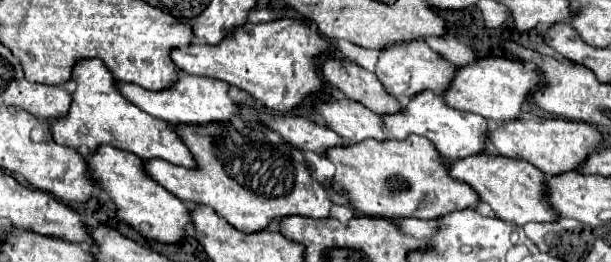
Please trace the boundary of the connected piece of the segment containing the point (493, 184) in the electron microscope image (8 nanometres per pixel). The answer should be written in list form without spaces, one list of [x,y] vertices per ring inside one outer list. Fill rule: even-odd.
[[[481,152],[481,154],[473,154],[467,158],[449,162],[447,168],[455,180],[469,184],[479,194],[479,198],[493,208],[495,216],[499,216],[501,220],[507,220],[517,226],[525,226],[527,222],[553,222],[553,220],[557,220],[553,210],[543,200],[543,188],[545,188],[543,172],[533,168],[525,160]]]

